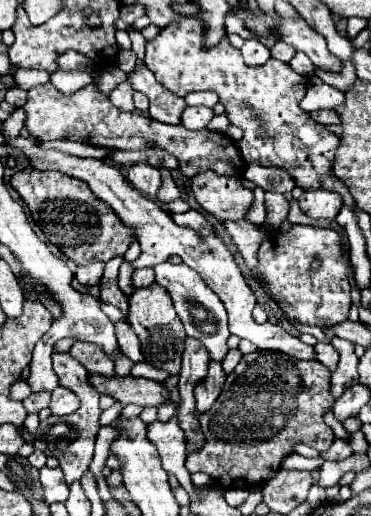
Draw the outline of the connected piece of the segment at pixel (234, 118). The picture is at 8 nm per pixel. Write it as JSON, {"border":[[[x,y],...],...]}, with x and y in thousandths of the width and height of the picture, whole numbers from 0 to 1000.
{"border":[[[496,31],[485,43],[469,43],[469,50],[437,58],[415,78],[399,81],[394,89],[394,128],[415,140],[420,155],[458,178],[480,182],[485,190],[496,190],[512,178],[534,178],[534,174],[571,174],[593,186],[593,198],[609,205],[609,225],[620,233],[620,240],[642,244],[658,252],[658,267],[636,279],[642,295],[658,310],[658,318],[674,314],[695,314],[712,322],[749,322],[765,326],[776,337],[787,337],[798,345],[798,357],[819,368],[900,368],[911,376],[922,376],[927,395],[954,399],[943,372],[933,368],[927,353],[911,353],[900,345],[900,337],[889,337],[895,318],[900,318],[900,298],[911,287],[911,264],[900,264],[895,256],[884,256],[873,244],[852,240],[819,213],[809,213],[809,194],[825,182],[825,151],[798,143],[782,124],[755,120],[728,112],[712,128],[690,128],[674,132],[652,120],[652,105],[647,97],[625,93],[615,74],[598,78],[593,89],[582,89],[577,97],[555,97],[544,89],[544,43],[534,43],[518,31]]]}

